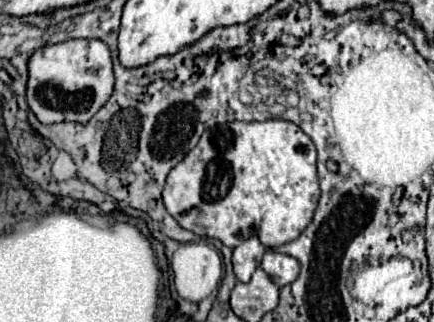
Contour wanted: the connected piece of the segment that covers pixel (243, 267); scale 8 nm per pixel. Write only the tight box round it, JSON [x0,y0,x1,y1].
[233,237,265,283]

